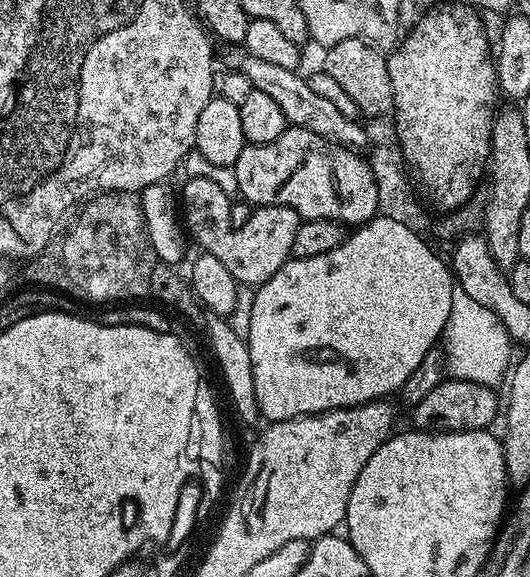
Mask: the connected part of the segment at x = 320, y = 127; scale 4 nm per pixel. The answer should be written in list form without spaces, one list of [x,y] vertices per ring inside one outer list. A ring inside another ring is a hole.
[[[231,46],[226,51],[227,53],[221,56],[222,63],[224,60],[230,71],[240,72],[245,78],[249,78],[254,91],[273,98],[273,102],[281,106],[281,114],[285,114],[288,125],[313,130],[313,134],[321,134],[326,140],[334,140],[335,143],[352,150],[362,149],[367,144],[366,127],[362,123],[355,124],[359,122],[341,114],[341,110],[333,106],[333,102],[321,98],[321,94],[316,94],[313,86],[309,86],[306,75],[299,76],[300,73],[296,70],[284,70],[282,66],[264,62],[261,58],[253,58],[253,54],[249,54],[242,46]]]

